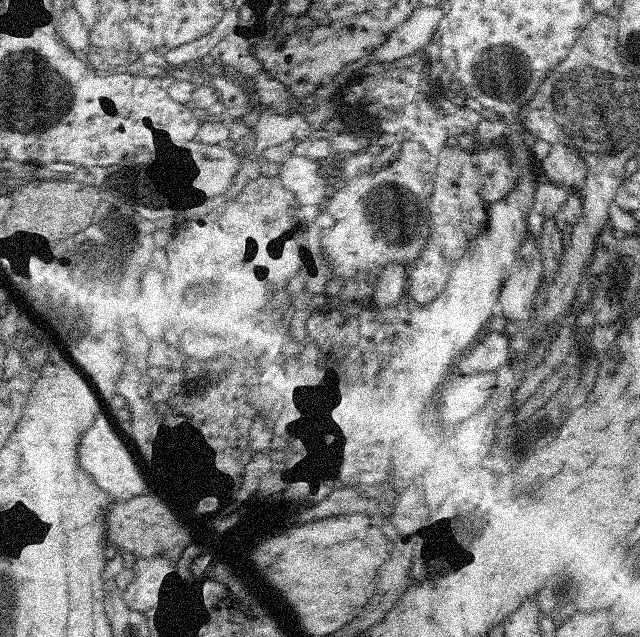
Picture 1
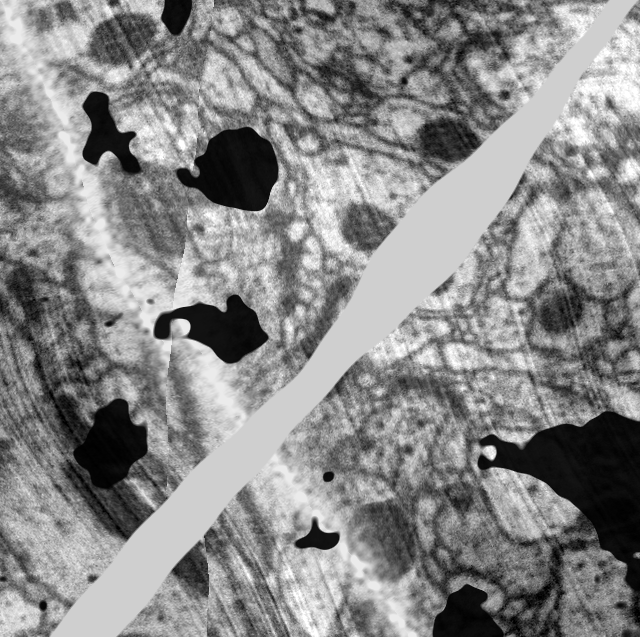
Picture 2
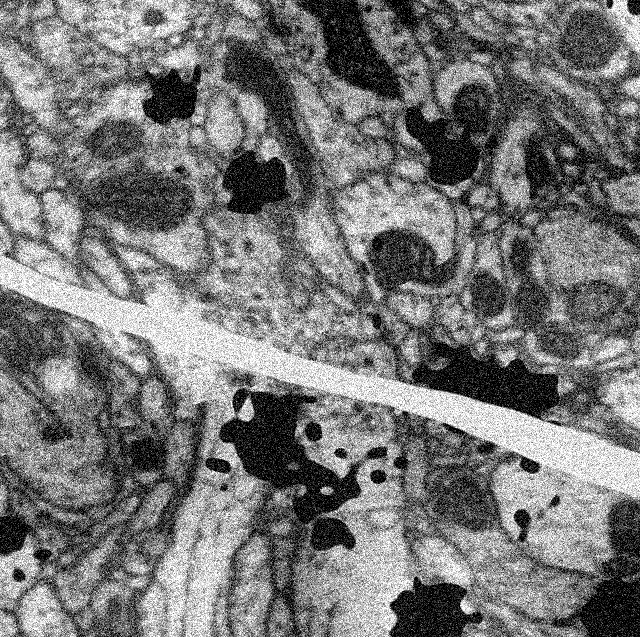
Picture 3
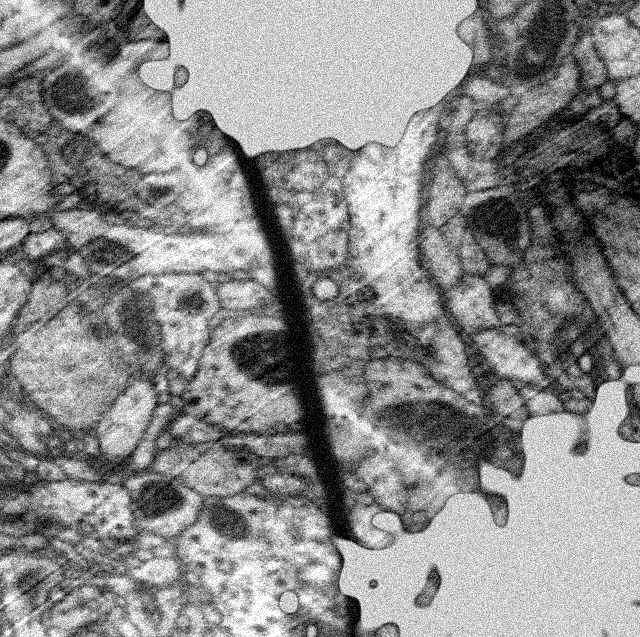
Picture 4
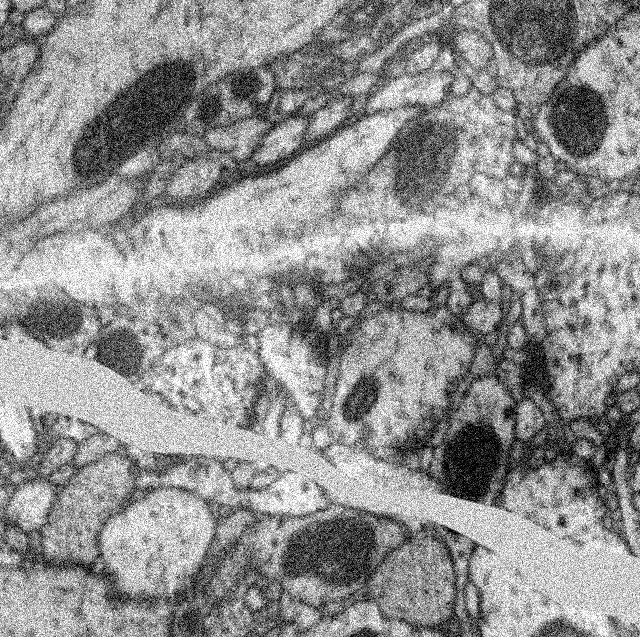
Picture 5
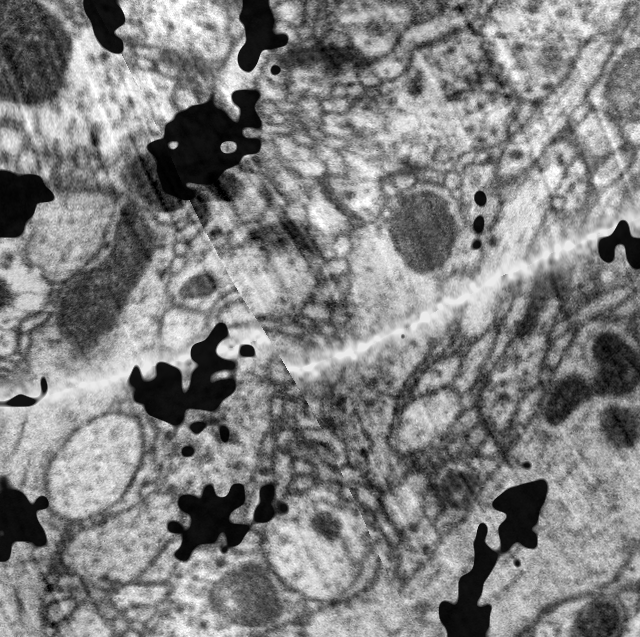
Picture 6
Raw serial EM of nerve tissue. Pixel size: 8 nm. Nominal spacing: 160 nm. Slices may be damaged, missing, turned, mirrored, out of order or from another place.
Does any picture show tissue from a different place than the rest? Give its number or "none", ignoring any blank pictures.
none

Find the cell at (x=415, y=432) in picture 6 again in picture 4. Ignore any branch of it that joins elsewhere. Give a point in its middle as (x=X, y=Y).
(x=509, y=358)

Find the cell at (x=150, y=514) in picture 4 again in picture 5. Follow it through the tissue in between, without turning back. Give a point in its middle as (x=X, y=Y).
(x=529, y=421)

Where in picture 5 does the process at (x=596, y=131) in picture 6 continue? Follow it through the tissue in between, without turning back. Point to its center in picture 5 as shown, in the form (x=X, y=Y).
(x=470, y=46)

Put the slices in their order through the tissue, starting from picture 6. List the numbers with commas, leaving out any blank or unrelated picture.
6, 1, 5, 2, 4, 3

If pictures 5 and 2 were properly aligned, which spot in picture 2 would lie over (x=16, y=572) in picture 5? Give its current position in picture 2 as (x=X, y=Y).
(x=557, y=613)

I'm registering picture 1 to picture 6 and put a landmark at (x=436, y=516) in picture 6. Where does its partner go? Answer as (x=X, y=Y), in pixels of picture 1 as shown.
(x=431, y=490)

